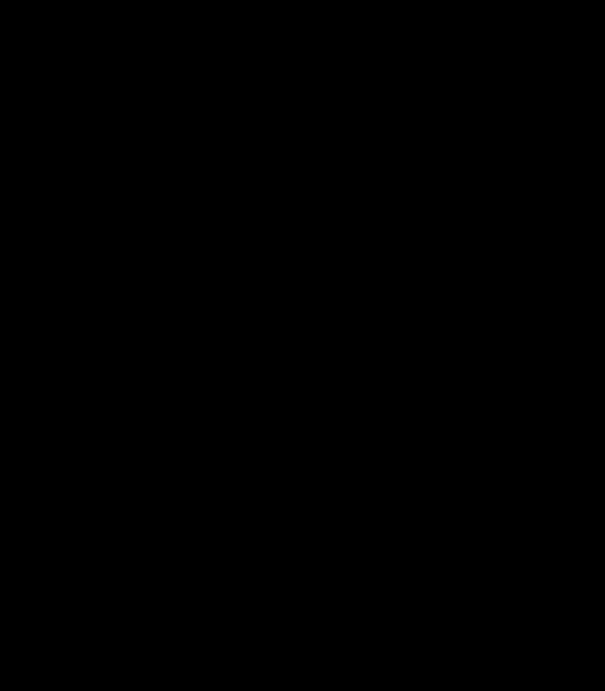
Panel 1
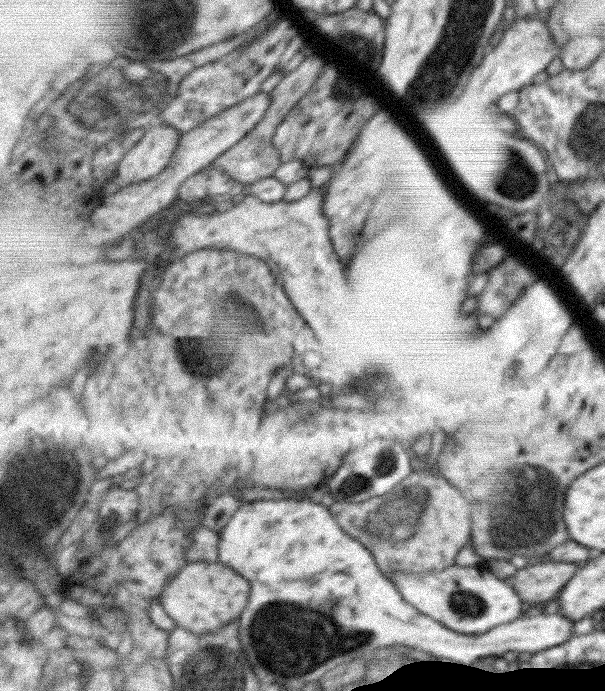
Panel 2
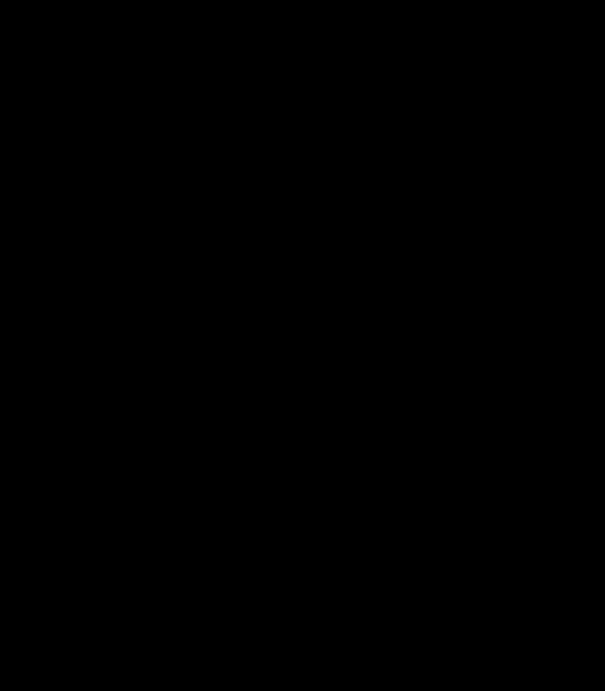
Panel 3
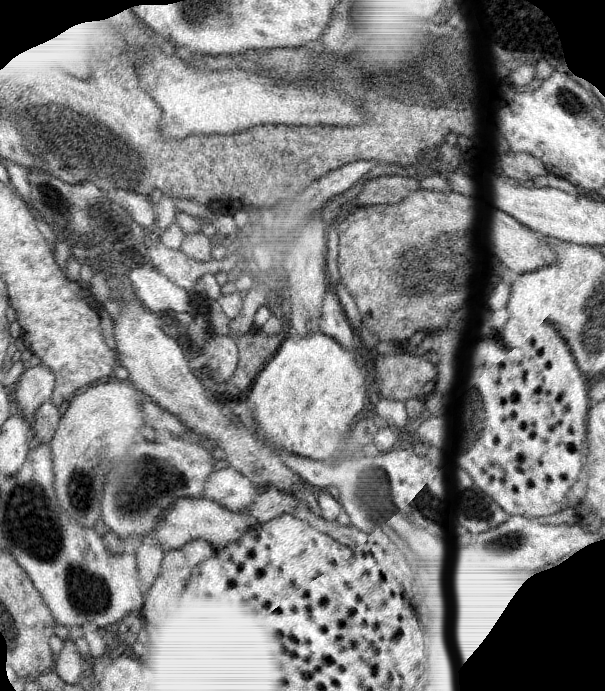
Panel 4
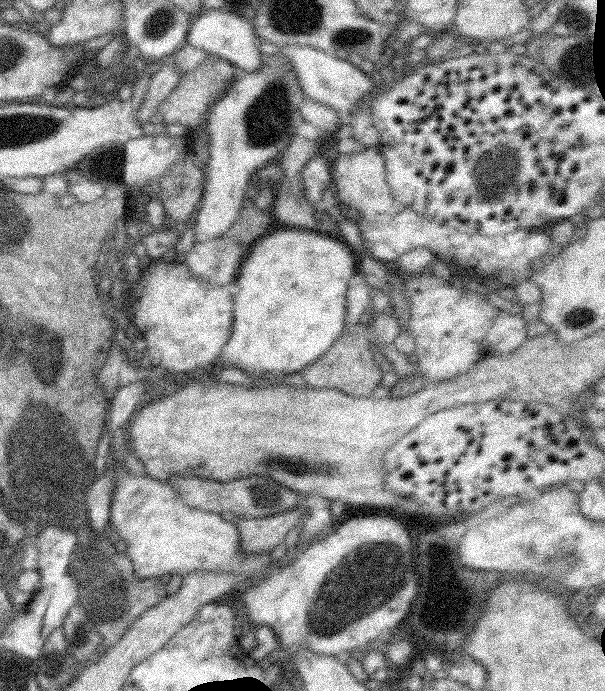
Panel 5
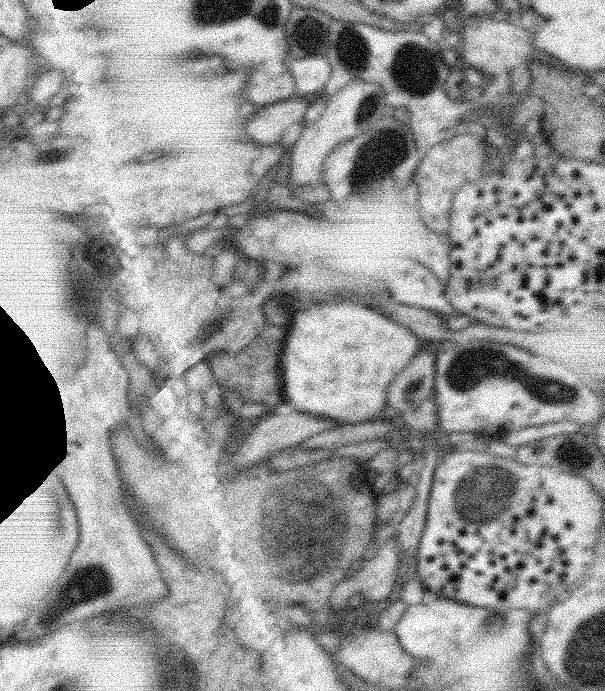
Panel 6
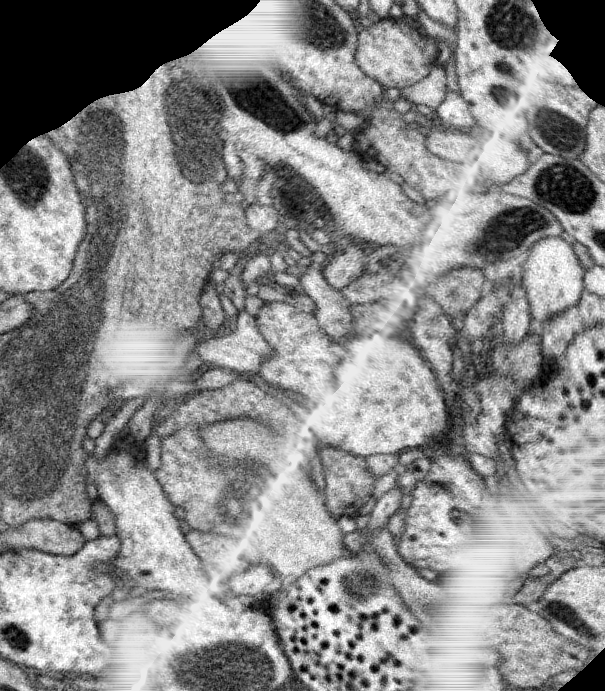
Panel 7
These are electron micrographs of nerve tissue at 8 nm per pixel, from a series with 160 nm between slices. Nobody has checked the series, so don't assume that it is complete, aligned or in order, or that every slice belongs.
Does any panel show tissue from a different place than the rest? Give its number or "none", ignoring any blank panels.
2

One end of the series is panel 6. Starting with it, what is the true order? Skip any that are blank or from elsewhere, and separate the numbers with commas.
6, 4, 7, 5

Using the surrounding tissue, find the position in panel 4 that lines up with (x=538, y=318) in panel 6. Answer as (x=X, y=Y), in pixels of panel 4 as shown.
(x=394, y=559)

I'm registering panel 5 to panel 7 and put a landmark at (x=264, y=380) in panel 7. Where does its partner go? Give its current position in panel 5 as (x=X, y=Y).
(x=190, y=367)

